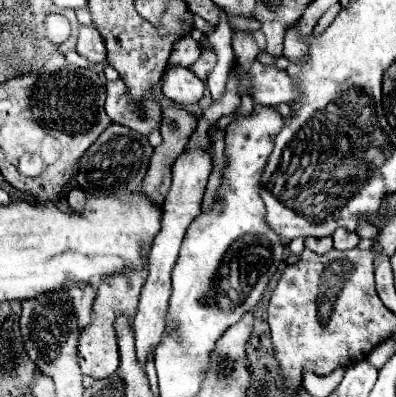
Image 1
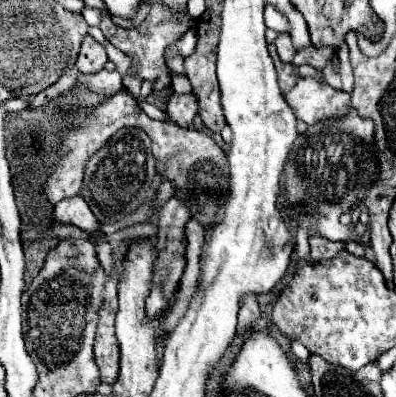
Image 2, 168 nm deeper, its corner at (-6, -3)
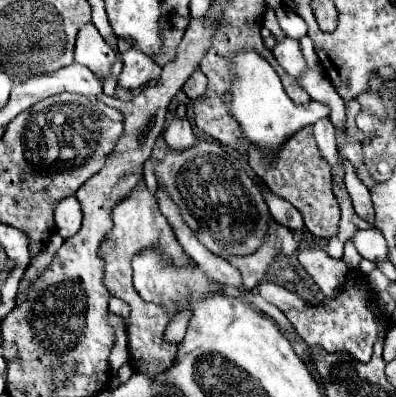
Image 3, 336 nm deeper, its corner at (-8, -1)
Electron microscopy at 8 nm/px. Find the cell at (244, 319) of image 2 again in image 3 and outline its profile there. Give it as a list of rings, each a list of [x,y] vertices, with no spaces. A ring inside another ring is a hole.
[[[270,233],[268,241],[256,253],[246,255],[246,257],[226,257],[226,261],[242,273],[242,283],[246,289],[254,289],[258,285],[260,275],[266,273],[266,269],[274,263],[274,259],[276,259],[274,233]],[[254,275],[258,275],[258,277],[254,277]]]

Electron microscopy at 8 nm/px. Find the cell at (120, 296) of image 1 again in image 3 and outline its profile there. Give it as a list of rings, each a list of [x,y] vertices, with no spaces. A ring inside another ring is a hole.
[[[108,311],[108,317],[106,321],[114,327],[114,333],[116,333],[116,343],[112,347],[112,353],[110,353],[110,369],[112,369],[112,375],[118,373],[118,369],[130,361],[130,353],[128,353],[128,343],[126,343],[126,325],[122,321],[122,317],[114,315]]]

